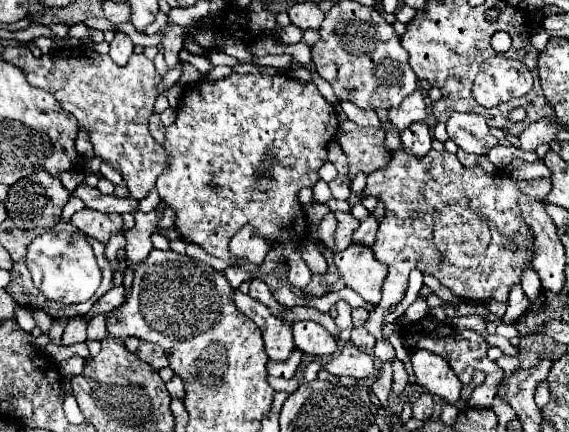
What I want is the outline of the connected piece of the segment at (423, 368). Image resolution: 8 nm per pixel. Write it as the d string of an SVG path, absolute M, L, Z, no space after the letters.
M414 350L410 354L416 382L424 386L434 396L444 398L448 404L454 404L460 398L462 384L454 370L450 368L448 360L432 354L430 350Z

